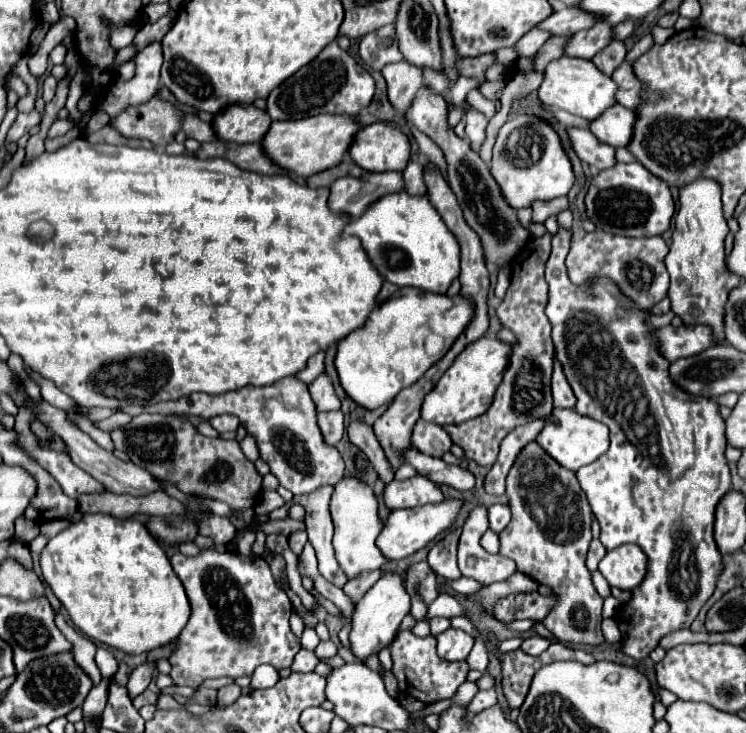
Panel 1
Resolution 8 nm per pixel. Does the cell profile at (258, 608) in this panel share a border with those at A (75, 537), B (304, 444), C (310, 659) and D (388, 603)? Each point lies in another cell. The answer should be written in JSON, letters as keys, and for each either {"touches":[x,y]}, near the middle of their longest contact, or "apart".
{"A":{"touches":[186,596]},"B":"apart","C":{"touches":[294,657]},"D":"apart"}

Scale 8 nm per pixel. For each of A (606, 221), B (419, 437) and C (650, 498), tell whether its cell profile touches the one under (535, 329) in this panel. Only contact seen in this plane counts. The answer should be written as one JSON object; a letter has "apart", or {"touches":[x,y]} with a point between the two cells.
{"A":"apart","B":{"touches":[448,435]},"C":{"touches":[548,298]}}

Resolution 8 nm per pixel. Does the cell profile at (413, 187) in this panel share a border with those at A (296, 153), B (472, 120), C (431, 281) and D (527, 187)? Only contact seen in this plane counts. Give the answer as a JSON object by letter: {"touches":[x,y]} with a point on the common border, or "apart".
{"A":"apart","B":"apart","C":{"touches":[414,194]},"D":"apart"}

